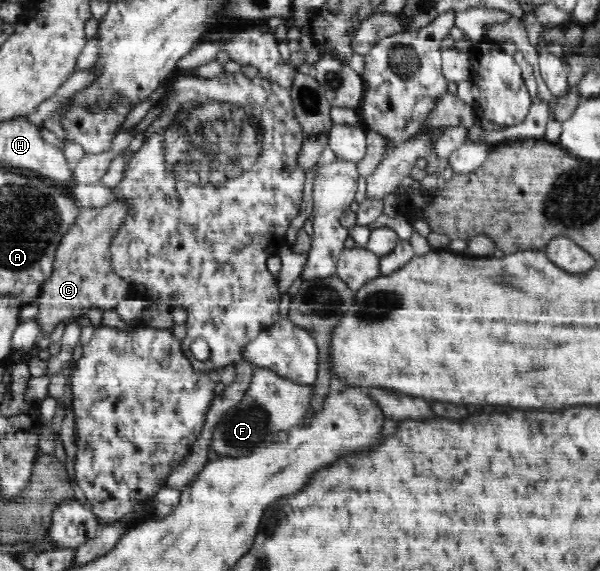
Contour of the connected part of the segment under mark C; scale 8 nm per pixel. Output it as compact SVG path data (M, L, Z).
M112 202L103 208L79 209L77 220L55 250L51 276L43 283L38 296L38 312L34 320L42 336L49 336L66 318L86 313L93 306L110 311L128 294L131 295L129 284L112 270L108 252L108 242L125 211L126 206L122 206L122 202Z

